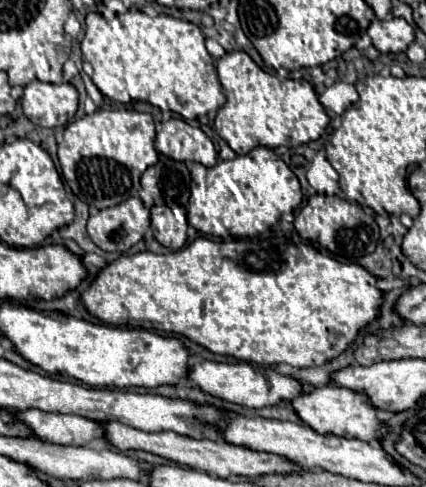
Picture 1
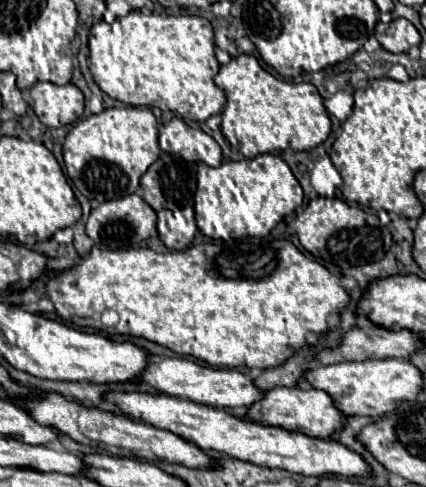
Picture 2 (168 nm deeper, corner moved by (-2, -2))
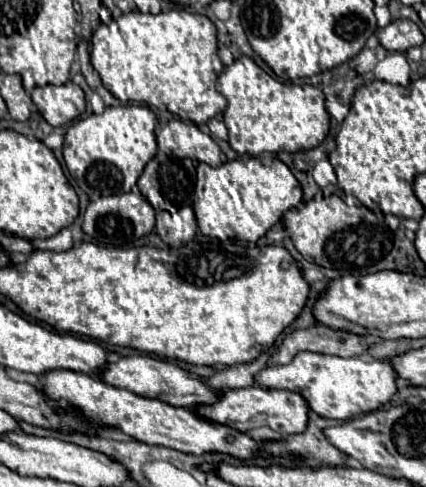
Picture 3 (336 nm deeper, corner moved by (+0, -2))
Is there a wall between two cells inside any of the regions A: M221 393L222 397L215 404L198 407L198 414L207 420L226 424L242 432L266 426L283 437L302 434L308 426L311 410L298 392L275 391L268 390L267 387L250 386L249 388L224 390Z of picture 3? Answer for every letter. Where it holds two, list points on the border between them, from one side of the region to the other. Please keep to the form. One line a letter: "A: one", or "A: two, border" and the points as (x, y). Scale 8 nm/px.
A: one

